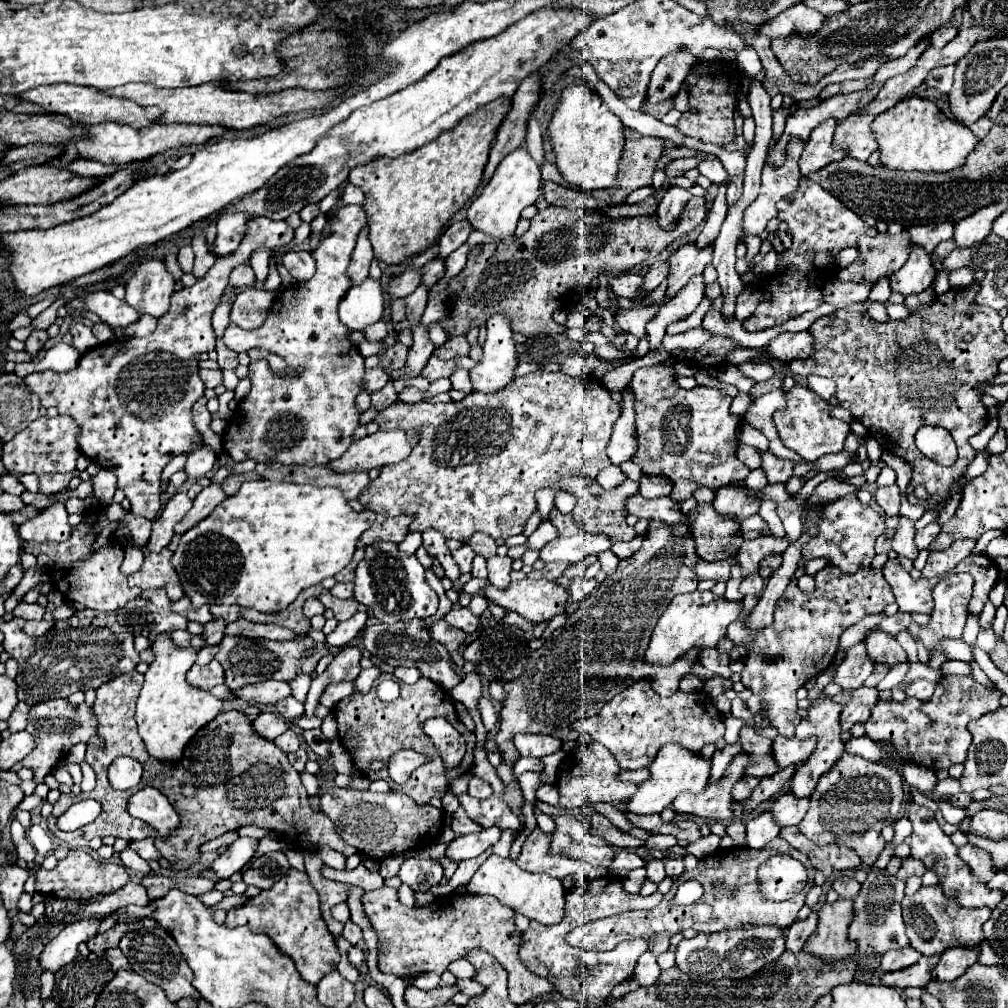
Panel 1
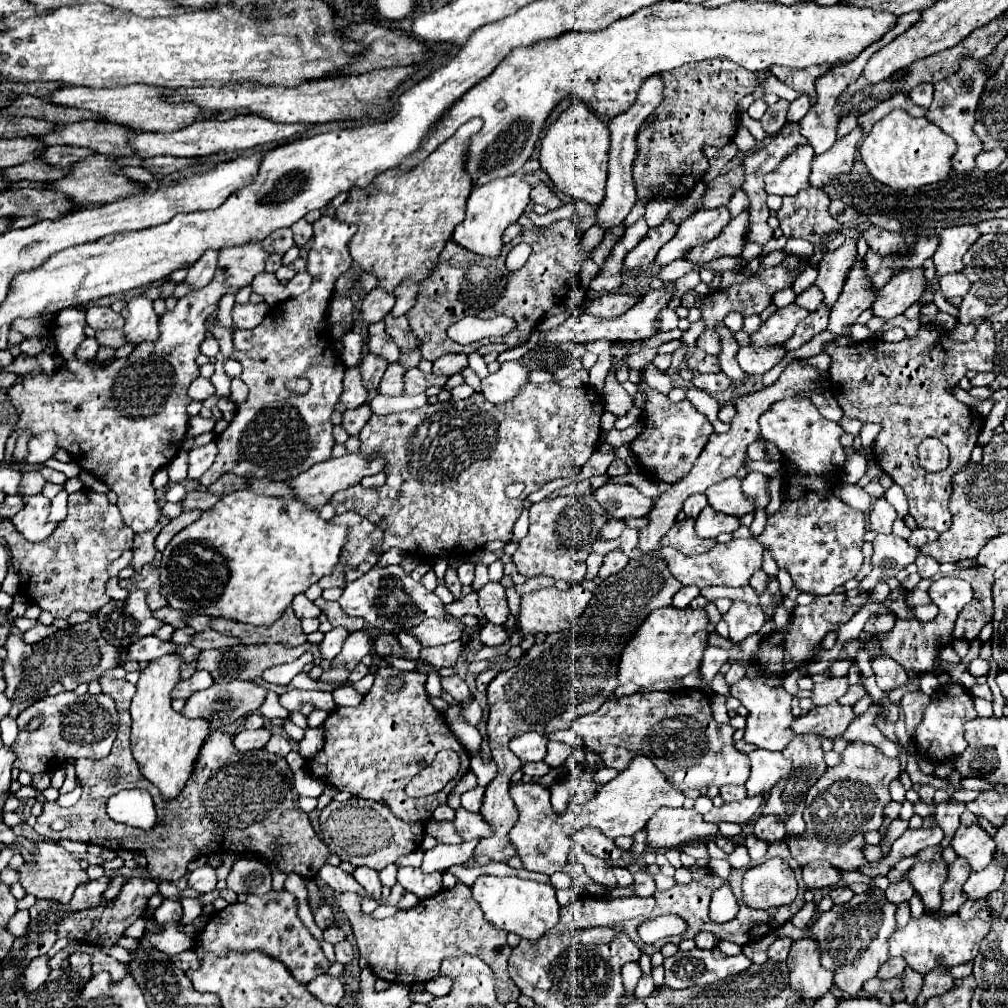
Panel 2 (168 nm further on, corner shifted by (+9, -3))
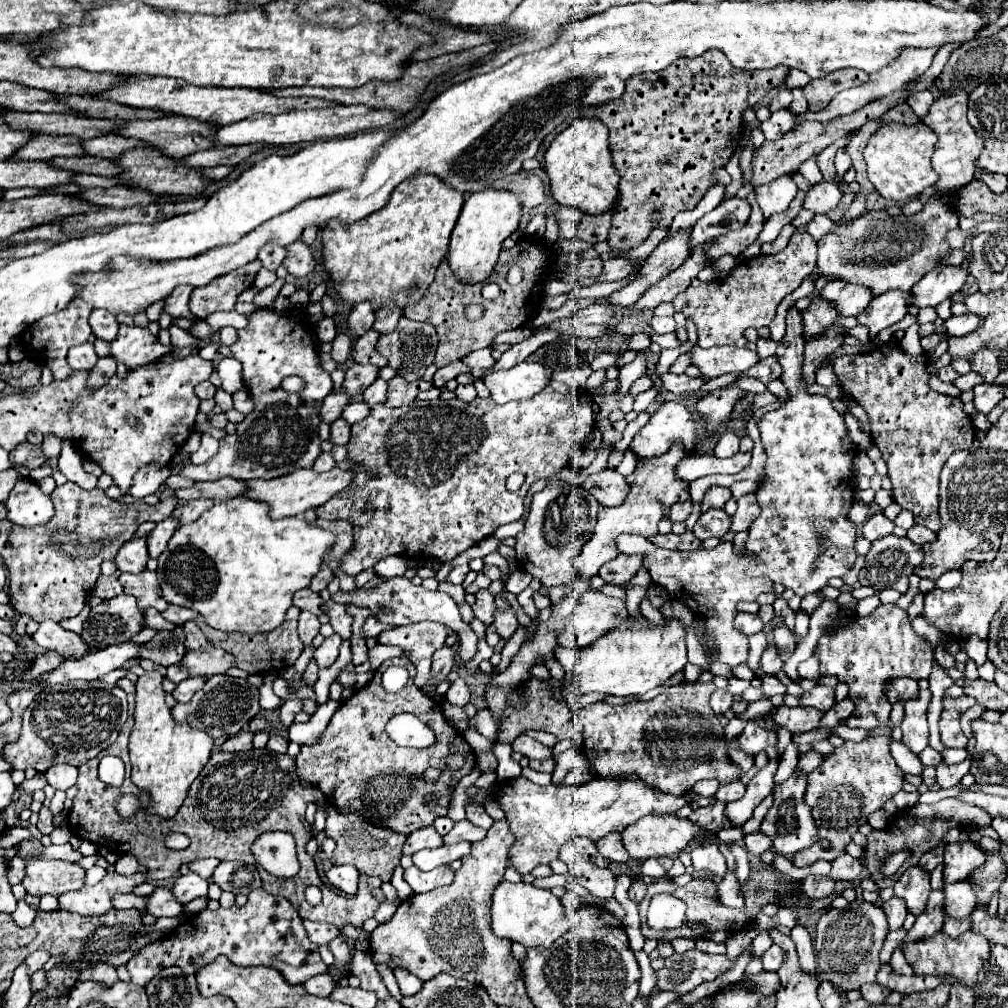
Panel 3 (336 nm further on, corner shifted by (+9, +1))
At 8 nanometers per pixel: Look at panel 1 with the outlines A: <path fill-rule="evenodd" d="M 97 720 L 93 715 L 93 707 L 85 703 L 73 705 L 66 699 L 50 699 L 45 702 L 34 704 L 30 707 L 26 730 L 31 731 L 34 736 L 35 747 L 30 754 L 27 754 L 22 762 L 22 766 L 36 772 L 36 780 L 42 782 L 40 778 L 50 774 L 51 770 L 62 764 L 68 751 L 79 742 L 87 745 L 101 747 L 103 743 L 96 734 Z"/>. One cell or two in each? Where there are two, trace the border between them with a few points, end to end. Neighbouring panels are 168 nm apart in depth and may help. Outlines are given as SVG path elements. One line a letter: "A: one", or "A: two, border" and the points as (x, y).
A: one

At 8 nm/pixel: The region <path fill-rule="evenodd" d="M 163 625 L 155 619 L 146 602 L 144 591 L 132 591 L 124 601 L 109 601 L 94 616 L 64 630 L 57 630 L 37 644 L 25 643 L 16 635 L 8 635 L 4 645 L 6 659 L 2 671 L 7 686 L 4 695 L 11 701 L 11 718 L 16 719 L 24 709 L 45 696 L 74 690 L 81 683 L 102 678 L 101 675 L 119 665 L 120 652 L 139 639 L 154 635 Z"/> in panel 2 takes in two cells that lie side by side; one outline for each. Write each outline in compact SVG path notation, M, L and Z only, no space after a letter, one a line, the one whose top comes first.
M132 591L124 601L109 601L94 613L107 643L121 651L139 639L154 635L163 625L155 619L146 602L144 591Z
M96 617L64 630L57 630L37 644L25 643L16 635L8 635L4 645L6 659L2 671L7 686L4 695L11 701L11 718L16 719L24 709L45 696L58 695L62 691L74 690L81 683L102 678L101 675L119 665L121 650L107 643L101 634Z

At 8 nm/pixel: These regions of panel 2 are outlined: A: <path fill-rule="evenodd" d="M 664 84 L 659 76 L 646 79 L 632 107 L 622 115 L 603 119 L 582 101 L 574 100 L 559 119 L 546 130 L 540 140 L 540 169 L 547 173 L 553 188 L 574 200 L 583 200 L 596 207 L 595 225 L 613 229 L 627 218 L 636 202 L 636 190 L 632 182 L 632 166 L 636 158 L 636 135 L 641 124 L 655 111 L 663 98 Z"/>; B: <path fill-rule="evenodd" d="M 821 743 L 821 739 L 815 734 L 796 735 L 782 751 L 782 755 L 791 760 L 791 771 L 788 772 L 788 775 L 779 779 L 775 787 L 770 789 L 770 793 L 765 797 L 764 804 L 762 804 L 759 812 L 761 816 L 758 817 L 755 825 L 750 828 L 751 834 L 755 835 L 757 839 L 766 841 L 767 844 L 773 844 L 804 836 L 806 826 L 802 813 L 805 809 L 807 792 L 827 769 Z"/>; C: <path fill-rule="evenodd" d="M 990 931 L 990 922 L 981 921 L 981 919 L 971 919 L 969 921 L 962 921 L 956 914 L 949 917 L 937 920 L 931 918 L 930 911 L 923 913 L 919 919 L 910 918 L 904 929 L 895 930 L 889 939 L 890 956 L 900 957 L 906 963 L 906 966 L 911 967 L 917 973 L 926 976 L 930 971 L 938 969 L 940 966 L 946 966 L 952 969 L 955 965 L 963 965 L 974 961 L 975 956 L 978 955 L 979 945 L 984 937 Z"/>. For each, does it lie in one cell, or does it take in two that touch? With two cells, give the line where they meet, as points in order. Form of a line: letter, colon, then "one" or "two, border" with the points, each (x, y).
A: two, border (606, 121), (605, 123), (609, 131), (607, 178), (604, 197), (597, 208)
B: two, border (761, 816), (771, 815), (775, 817), (784, 827), (787, 839)
C: one

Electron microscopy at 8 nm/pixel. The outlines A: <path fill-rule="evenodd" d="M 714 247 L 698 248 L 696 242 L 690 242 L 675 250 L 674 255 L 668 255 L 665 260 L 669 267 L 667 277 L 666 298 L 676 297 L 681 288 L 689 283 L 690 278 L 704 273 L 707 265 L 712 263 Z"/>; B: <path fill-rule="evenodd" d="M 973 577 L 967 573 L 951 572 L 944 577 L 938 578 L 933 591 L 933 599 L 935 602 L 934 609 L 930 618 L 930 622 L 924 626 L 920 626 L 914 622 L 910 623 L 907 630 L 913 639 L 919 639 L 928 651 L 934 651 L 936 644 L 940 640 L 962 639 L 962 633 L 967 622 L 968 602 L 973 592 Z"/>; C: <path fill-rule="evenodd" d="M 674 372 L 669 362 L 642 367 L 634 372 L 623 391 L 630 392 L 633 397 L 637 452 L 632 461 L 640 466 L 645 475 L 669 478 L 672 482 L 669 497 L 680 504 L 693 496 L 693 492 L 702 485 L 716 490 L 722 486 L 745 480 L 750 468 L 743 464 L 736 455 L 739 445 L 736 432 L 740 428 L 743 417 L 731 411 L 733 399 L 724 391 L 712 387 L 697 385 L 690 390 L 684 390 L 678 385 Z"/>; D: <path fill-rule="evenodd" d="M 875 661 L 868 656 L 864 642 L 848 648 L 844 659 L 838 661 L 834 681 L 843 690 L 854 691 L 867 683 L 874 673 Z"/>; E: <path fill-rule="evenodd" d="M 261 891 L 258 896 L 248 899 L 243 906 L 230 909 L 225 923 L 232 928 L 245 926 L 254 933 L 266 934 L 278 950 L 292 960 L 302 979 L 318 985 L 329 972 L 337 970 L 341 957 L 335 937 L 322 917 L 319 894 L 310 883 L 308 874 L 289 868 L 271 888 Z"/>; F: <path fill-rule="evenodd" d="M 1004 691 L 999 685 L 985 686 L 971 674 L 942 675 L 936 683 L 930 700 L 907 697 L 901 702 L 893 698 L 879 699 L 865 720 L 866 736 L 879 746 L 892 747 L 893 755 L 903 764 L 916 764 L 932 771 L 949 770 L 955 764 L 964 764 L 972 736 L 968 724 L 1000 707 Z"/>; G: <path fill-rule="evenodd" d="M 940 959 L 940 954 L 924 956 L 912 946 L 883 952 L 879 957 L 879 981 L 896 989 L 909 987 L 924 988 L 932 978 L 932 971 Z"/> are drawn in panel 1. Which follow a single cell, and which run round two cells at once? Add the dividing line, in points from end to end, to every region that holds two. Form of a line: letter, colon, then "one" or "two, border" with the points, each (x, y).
A: one
B: one
C: one
D: one
E: one
F: one
G: two, border (921, 955), (916, 961), (906, 967), (894, 971), (880, 972)

